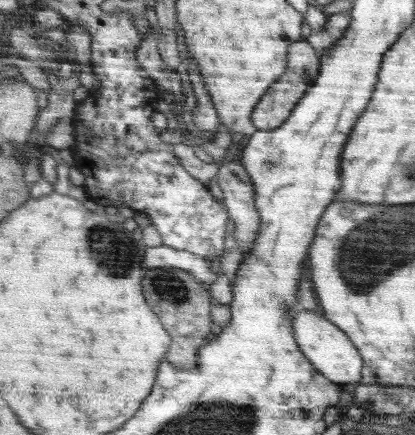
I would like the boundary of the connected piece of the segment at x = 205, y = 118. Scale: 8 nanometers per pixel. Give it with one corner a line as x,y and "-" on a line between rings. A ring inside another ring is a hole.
190,64
188,74
190,74
190,81
194,84
194,96
197,98
197,105
192,111
192,120
196,124
196,128
200,128
200,132
212,132
212,130
222,129
219,116
216,114
216,108
212,106
212,100
204,92
198,68
194,64

